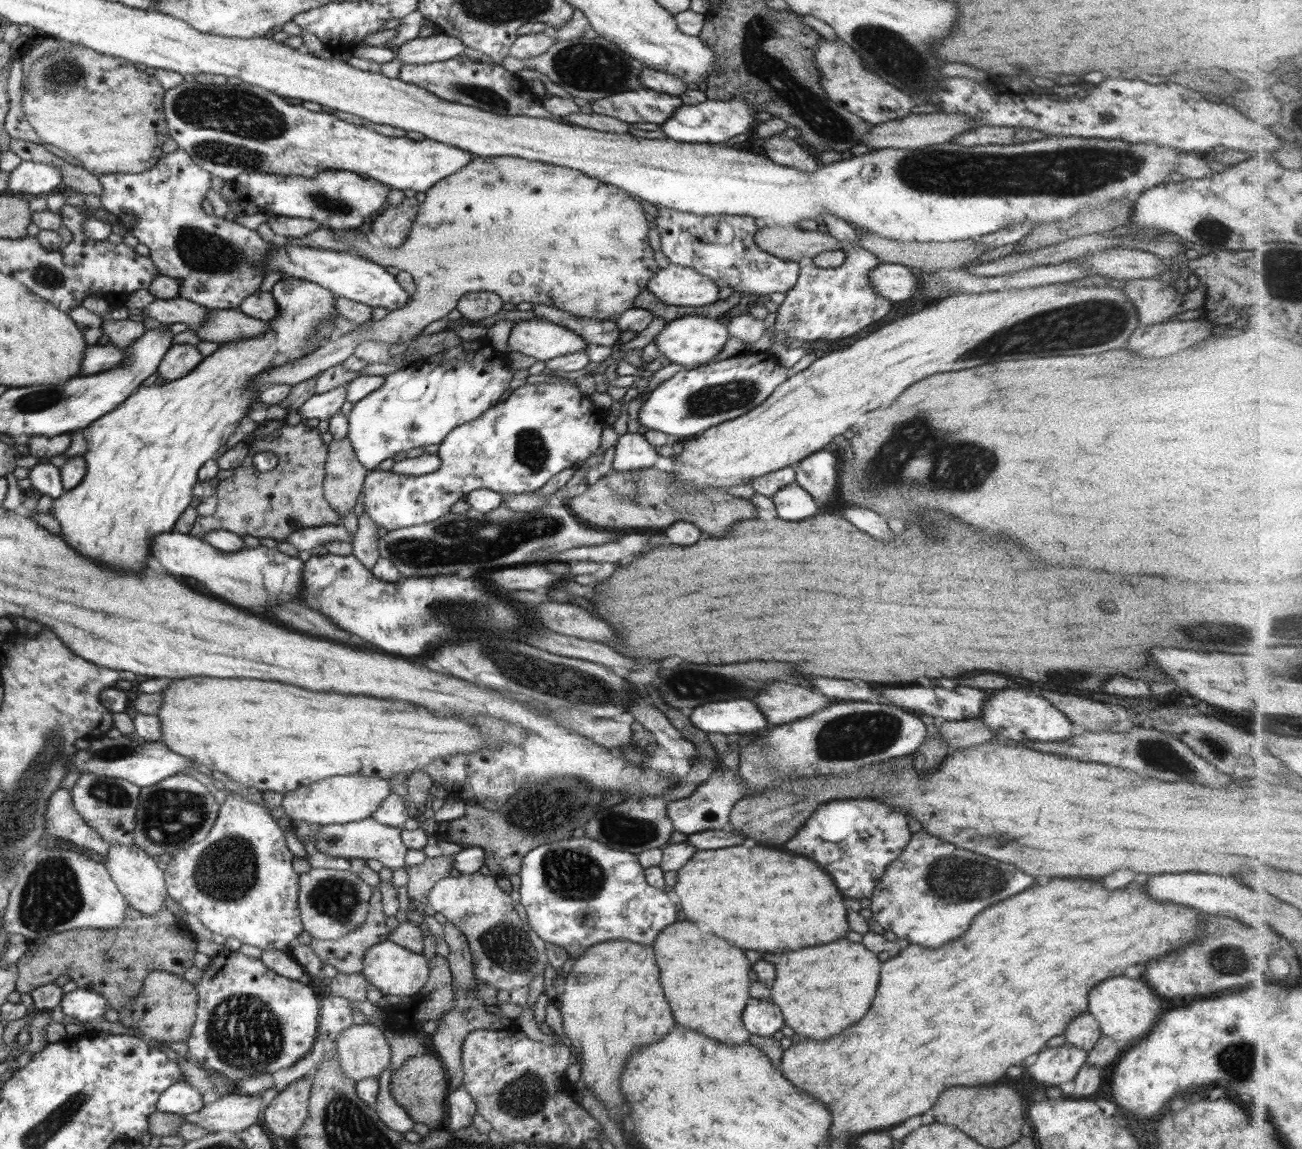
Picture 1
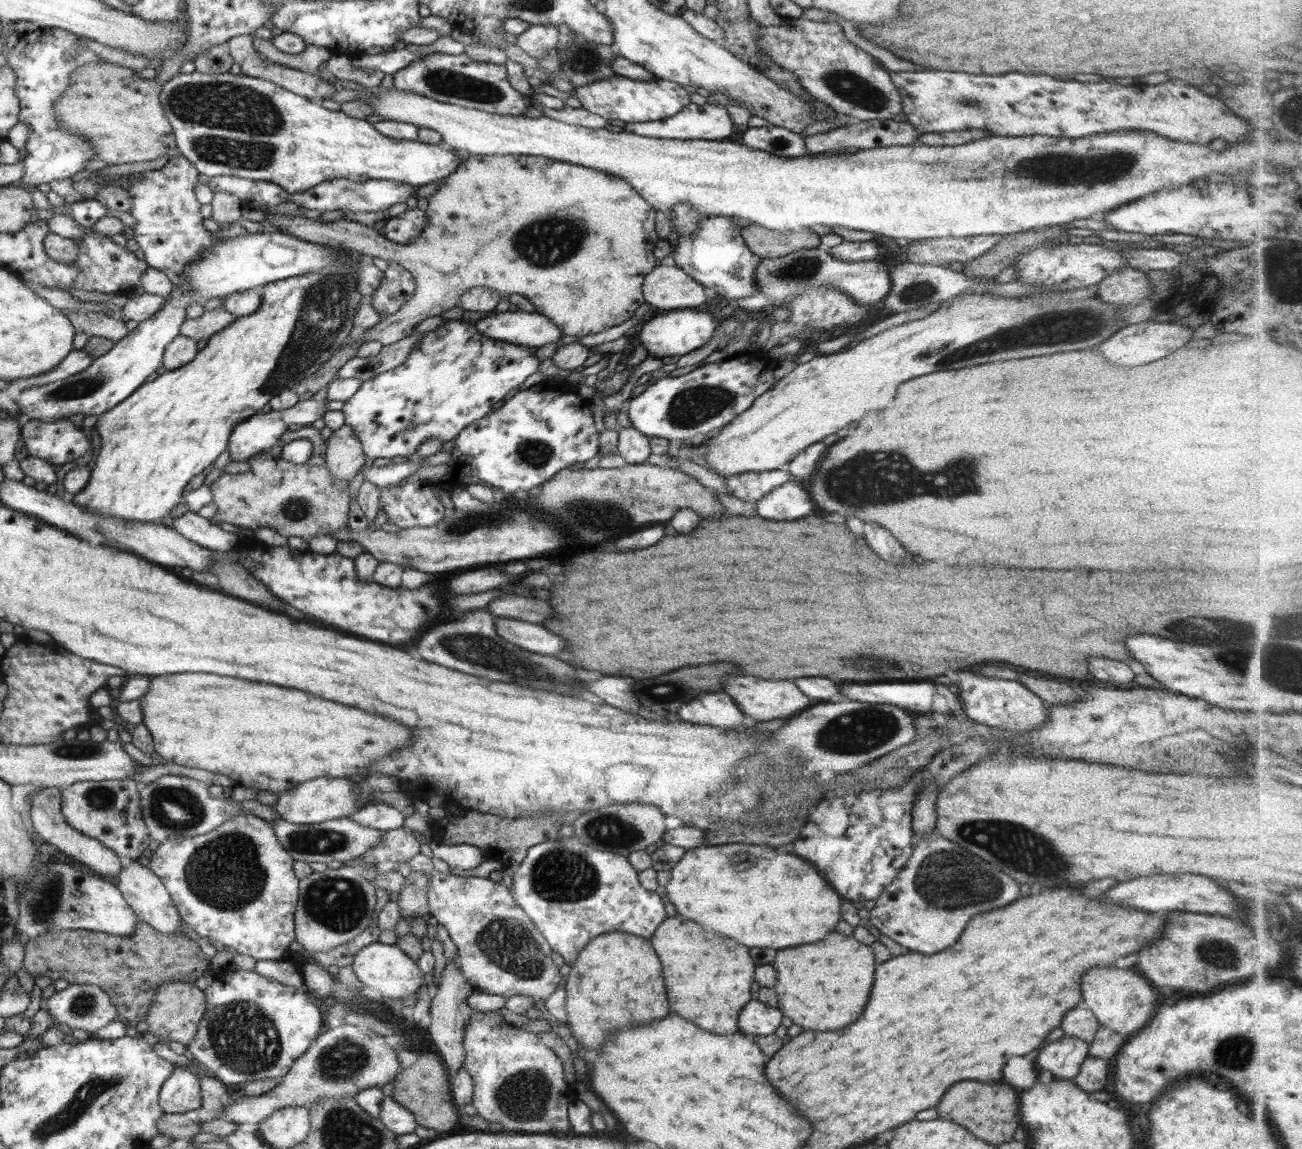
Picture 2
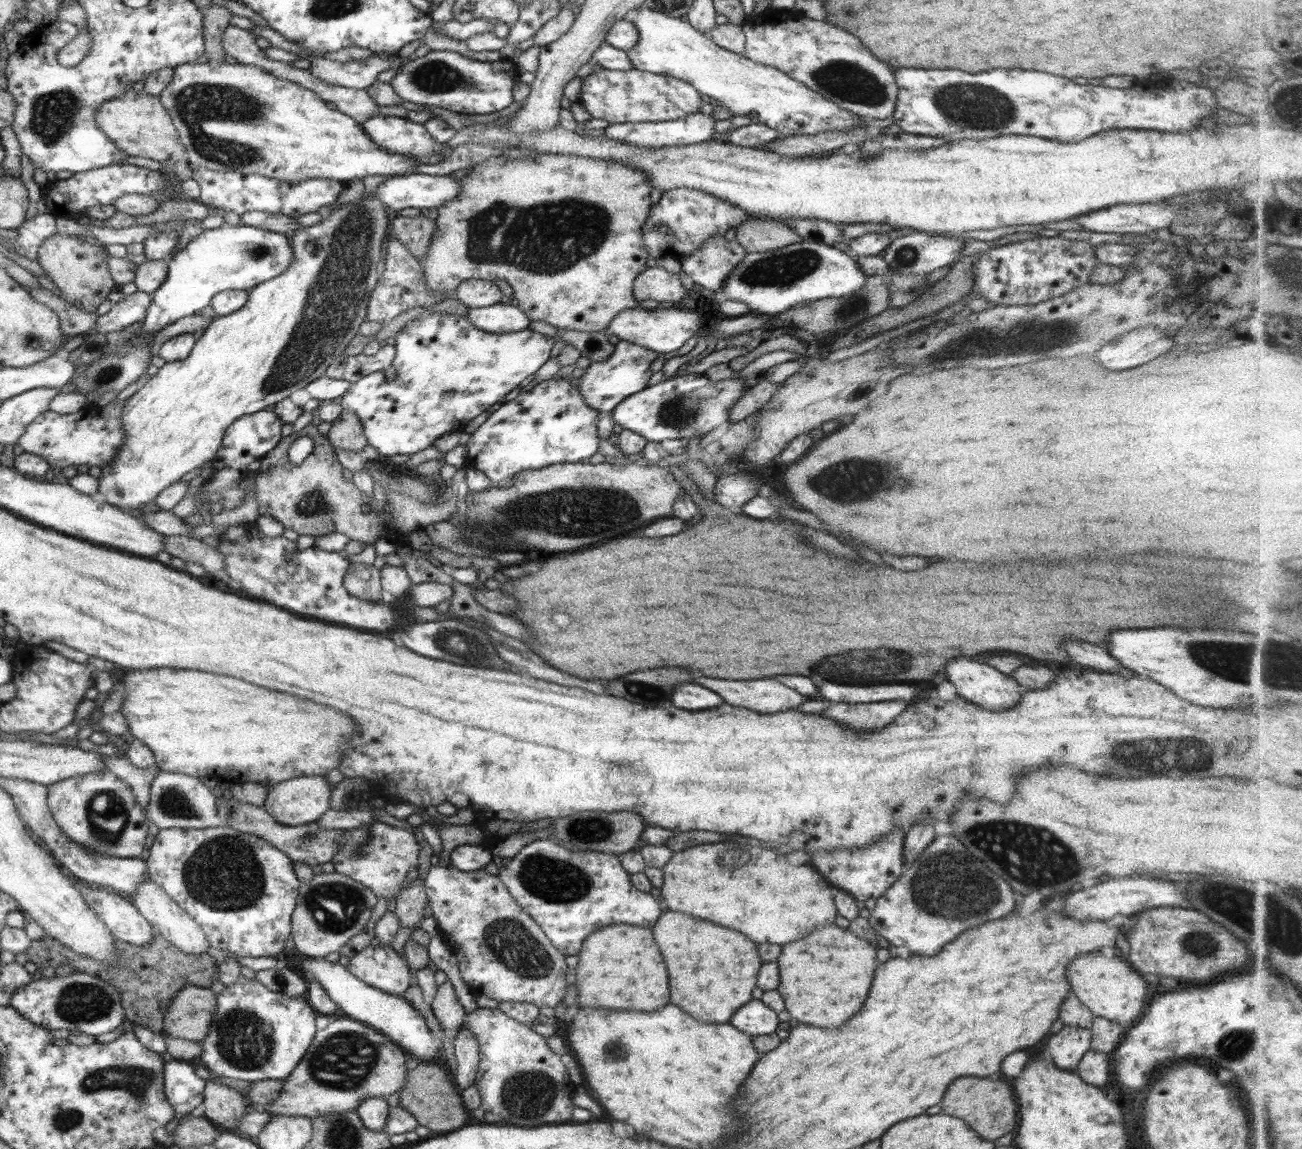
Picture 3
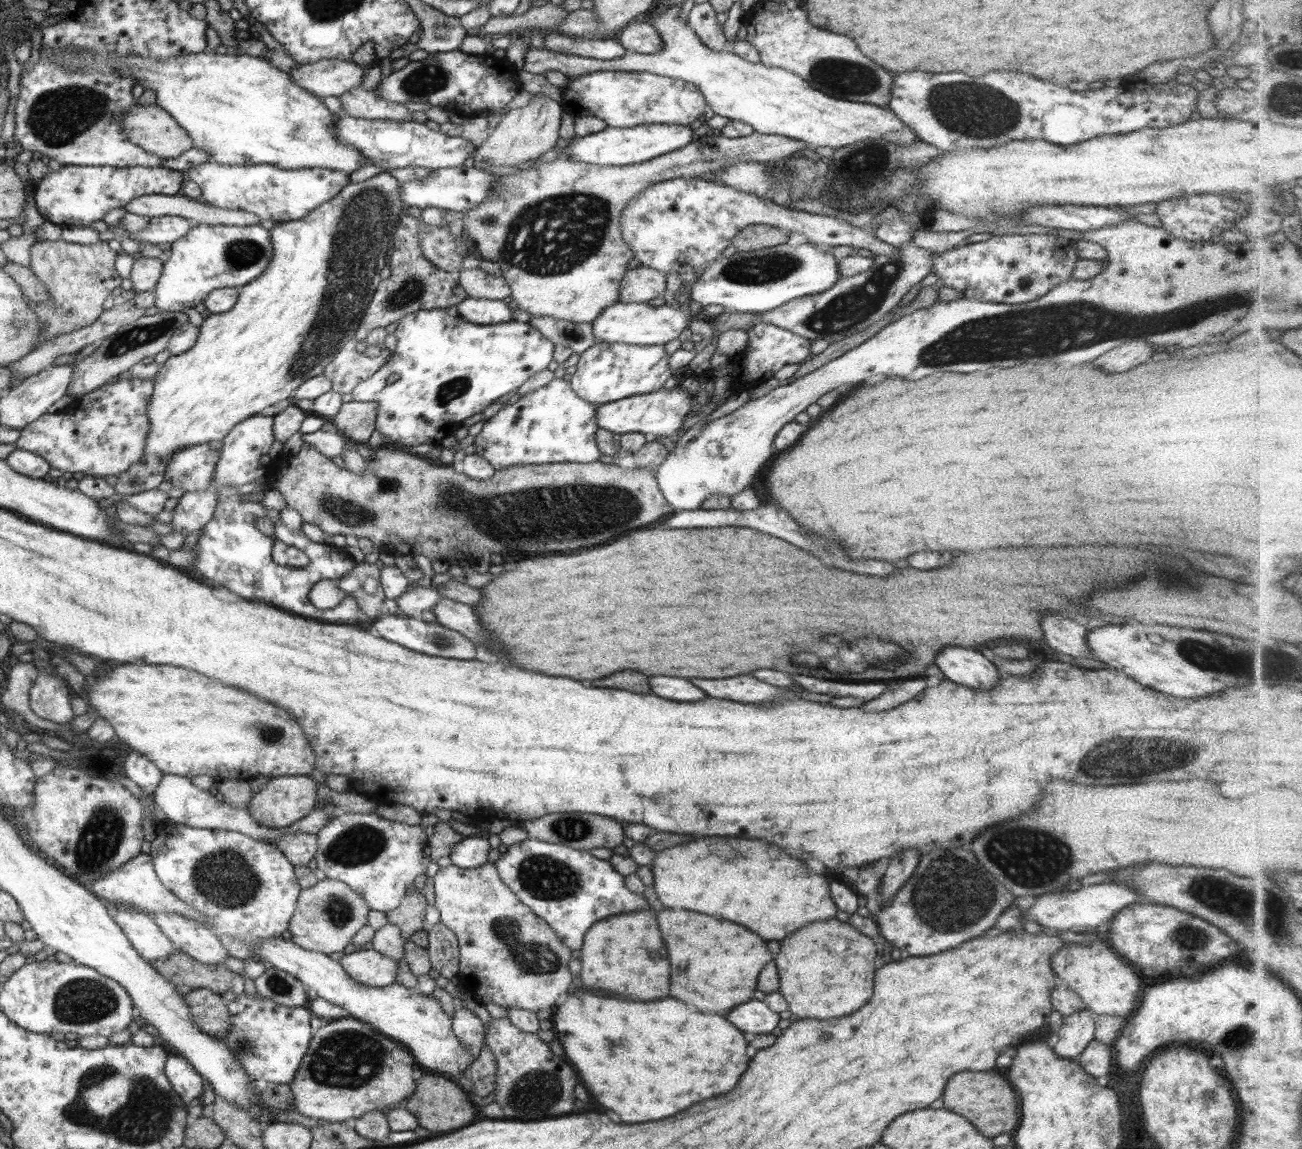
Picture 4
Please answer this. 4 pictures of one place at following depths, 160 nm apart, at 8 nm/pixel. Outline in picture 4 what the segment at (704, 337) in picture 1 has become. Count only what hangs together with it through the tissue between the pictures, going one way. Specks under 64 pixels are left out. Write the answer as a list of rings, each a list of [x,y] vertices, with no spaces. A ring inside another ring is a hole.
[[[623,303],[605,308],[592,322],[594,337],[597,341],[632,344],[636,346],[665,346],[678,339],[687,328],[689,307],[686,310],[673,305],[650,306],[648,303]]]

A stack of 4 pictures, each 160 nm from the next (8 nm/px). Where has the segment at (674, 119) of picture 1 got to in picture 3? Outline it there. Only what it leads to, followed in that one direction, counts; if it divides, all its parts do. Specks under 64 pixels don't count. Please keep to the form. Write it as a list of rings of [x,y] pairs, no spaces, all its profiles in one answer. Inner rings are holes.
[[[693,112],[680,120],[669,120],[661,123],[624,123],[624,124],[609,124],[604,128],[604,136],[612,141],[620,141],[628,143],[636,147],[643,146],[649,150],[658,150],[664,147],[688,146],[692,144],[702,143],[713,140],[714,120],[710,115],[704,113]]]

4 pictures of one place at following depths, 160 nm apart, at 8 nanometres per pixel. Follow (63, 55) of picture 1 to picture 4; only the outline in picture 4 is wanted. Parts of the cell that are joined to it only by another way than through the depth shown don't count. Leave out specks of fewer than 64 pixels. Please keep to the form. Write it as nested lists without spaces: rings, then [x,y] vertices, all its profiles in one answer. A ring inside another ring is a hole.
[[[156,103],[152,106],[138,106],[137,104],[130,111],[123,114],[123,132],[128,141],[134,142],[140,148],[153,155],[165,159],[176,158],[195,147],[188,131],[169,113],[166,109],[160,108]]]

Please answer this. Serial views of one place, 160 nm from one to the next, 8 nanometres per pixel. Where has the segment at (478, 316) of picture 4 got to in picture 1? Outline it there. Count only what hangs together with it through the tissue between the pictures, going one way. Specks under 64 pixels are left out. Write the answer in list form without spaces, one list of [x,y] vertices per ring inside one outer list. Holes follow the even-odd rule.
[[[546,319],[515,322],[508,338],[510,350],[538,360],[586,352],[588,343],[578,334]]]

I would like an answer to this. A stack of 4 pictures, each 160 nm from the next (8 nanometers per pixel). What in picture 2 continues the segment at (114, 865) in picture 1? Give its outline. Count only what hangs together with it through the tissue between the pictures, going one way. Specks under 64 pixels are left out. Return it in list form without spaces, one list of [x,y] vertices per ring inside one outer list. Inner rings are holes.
[[[133,860],[129,866],[124,866],[123,871],[120,871],[118,880],[114,881],[123,896],[138,914],[139,920],[149,924],[162,934],[172,936],[175,932],[183,932],[180,922],[182,922],[182,914],[176,905],[171,900],[171,894],[168,893],[167,886],[160,881],[159,876],[150,869],[142,867],[138,860]]]

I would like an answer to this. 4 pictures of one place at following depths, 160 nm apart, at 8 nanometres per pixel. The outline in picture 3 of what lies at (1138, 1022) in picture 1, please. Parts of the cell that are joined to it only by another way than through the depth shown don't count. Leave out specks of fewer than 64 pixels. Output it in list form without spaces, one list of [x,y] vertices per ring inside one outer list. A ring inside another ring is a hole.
[[[1102,952],[1084,954],[1072,960],[1072,964],[1068,964],[1066,976],[1070,982],[1071,992],[1094,1013],[1095,1017],[1130,1027],[1138,1022],[1150,1002],[1148,982],[1124,958],[1114,958],[1107,955],[1107,952],[1104,954]]]

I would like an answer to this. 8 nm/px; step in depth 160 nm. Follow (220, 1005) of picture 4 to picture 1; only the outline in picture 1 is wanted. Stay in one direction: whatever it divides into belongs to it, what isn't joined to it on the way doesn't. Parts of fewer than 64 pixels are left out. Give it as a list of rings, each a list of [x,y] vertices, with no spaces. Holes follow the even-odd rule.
[[[154,971],[145,976],[139,995],[119,1010],[120,1022],[136,1028],[146,1037],[167,1042],[186,1042],[198,1018],[199,993],[194,984],[172,972]]]

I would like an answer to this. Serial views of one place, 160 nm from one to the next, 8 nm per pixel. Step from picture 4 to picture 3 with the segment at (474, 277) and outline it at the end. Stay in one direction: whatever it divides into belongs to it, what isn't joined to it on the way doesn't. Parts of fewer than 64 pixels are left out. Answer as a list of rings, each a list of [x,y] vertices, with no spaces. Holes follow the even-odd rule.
[[[463,280],[454,290],[454,297],[467,307],[487,307],[500,303],[503,294],[491,280]]]

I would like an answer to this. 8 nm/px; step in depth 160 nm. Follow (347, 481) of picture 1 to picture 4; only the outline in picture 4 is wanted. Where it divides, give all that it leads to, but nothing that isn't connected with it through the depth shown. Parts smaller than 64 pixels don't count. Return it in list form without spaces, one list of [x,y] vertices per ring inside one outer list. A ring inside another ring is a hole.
[[[346,402],[332,418],[334,431],[342,434],[350,444],[368,443],[376,426],[376,404]]]

